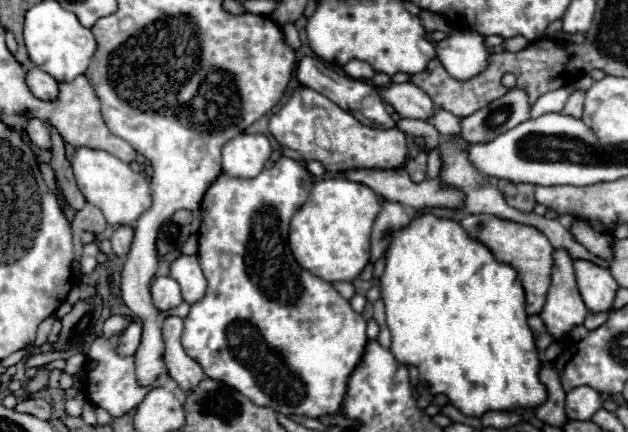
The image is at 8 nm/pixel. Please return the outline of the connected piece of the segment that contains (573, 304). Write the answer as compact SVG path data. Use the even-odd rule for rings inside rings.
M555 250L553 280L545 308L539 316L545 322L547 332L555 340L561 340L565 334L571 332L571 328L583 324L587 316L587 308L577 292L573 276L573 258L567 252Z

